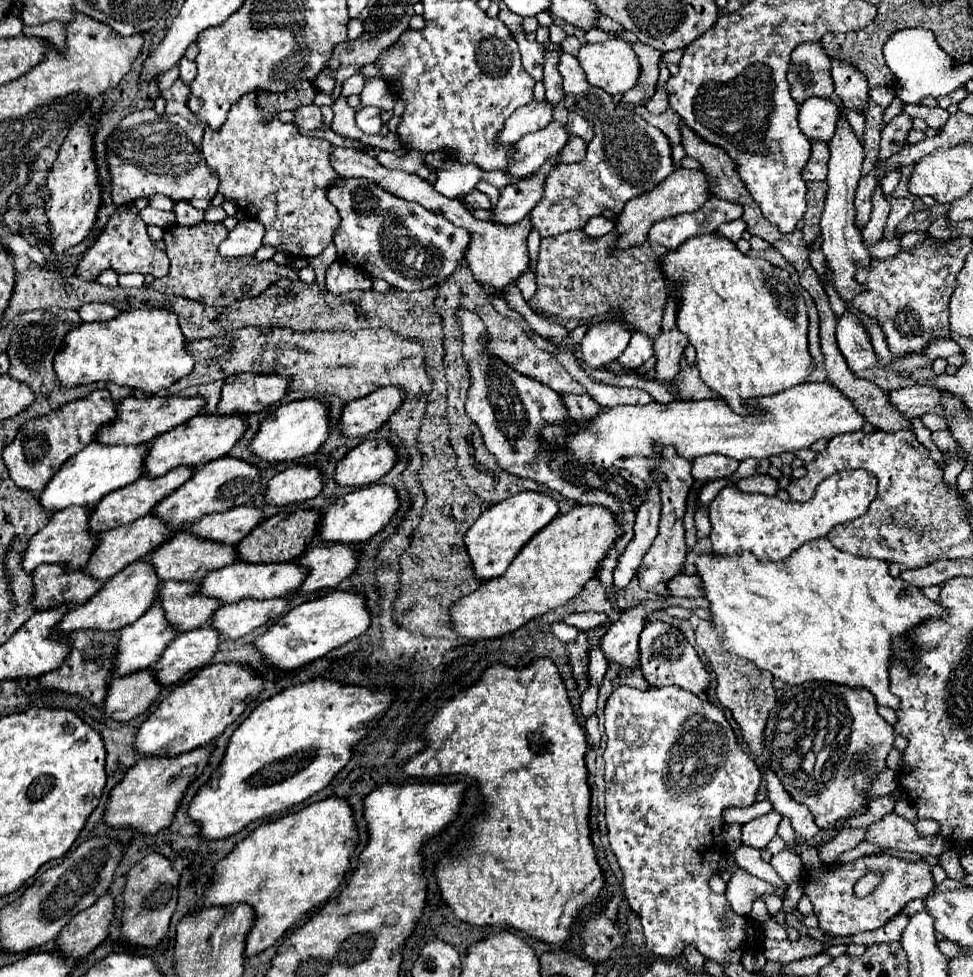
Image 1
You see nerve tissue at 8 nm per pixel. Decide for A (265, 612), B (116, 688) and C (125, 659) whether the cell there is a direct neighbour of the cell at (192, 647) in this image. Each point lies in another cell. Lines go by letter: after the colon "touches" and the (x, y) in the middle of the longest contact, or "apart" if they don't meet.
A: touches (215, 630)
B: touches (156, 677)
C: touches (164, 650)

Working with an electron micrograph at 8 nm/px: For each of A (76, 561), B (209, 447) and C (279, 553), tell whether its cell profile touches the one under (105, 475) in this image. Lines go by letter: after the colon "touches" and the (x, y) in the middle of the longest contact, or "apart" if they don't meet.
A: touches (75, 505)
B: touches (143, 460)
C: apart

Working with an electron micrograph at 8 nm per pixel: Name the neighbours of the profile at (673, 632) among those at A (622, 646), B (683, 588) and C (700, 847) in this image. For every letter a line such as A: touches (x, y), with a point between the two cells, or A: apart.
A: touches (638, 643)
B: apart
C: touches (677, 686)

